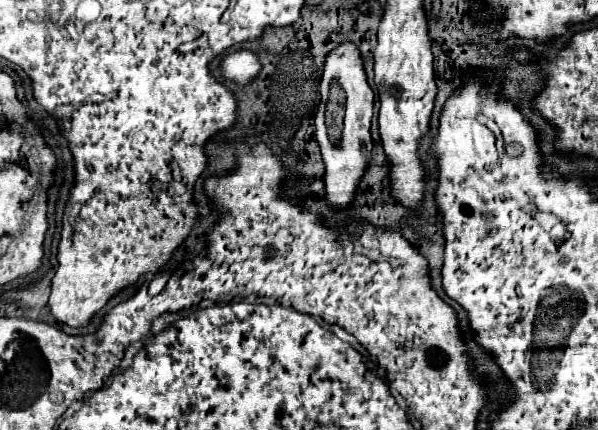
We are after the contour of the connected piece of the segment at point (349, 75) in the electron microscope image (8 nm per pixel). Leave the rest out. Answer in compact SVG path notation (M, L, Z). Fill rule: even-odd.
M340 42L334 50L328 52L326 62L324 62L324 74L322 74L322 82L320 82L320 106L316 112L316 134L314 138L320 144L322 150L322 158L324 158L324 182L326 182L326 198L328 204L332 208L348 208L352 204L354 198L354 190L358 180L362 178L362 172L366 170L366 166L370 164L370 154L372 154L372 136L370 136L370 120L374 114L374 92L366 80L366 72L364 72L364 60L362 60L362 52L354 42ZM338 78L340 86L346 92L346 104L344 104L344 128L340 134L340 140L334 142L328 134L328 126L324 122L324 110L326 110L326 102L328 102L328 90L330 90L330 82Z

